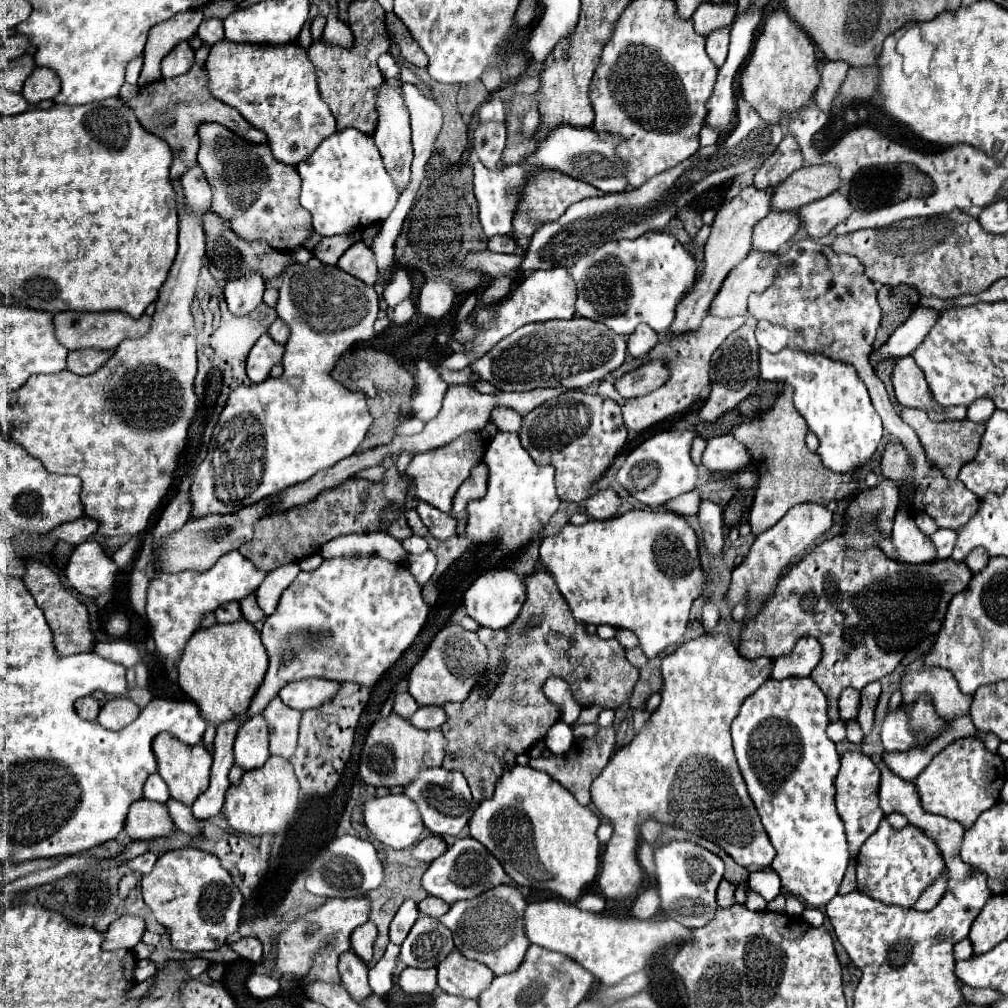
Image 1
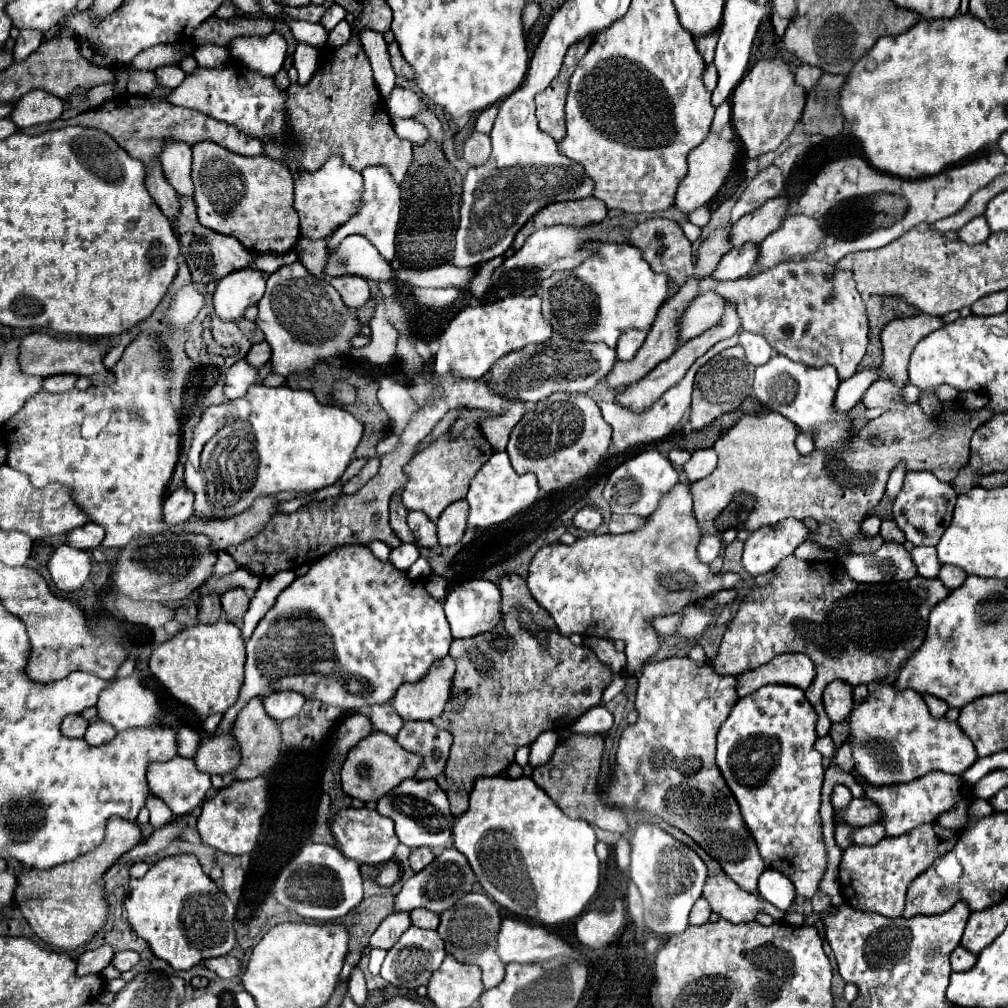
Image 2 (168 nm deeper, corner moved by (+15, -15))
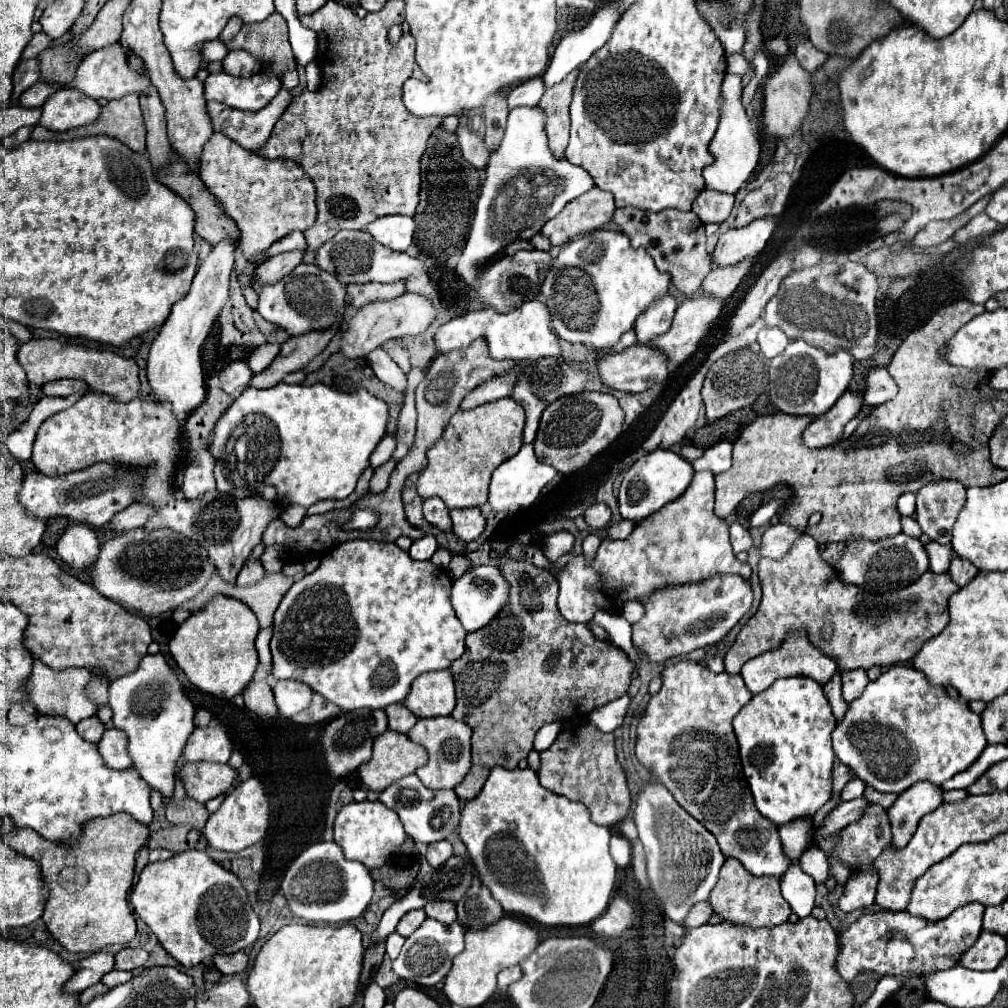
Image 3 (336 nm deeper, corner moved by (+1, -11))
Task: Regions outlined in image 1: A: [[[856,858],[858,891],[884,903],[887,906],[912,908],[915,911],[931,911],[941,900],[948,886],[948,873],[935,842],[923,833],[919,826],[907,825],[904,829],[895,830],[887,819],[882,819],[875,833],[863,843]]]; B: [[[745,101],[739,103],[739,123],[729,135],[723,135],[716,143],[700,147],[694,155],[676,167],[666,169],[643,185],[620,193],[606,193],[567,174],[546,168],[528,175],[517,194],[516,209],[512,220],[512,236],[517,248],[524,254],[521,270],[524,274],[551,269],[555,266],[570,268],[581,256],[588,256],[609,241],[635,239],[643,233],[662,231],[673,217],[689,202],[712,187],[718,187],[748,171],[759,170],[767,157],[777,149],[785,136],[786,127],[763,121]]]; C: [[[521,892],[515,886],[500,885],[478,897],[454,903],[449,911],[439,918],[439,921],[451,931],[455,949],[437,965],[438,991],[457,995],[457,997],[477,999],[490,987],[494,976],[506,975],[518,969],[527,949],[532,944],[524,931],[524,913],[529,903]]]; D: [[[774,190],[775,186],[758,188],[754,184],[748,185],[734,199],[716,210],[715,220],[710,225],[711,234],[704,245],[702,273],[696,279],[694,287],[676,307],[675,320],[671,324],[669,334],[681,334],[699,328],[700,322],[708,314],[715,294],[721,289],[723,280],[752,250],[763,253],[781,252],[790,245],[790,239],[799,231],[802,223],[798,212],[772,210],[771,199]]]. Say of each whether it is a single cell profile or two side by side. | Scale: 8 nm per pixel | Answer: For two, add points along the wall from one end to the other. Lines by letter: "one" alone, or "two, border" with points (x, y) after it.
A: two, border (944, 870), (912, 904), (912, 908)
B: two, border (603, 194), (577, 200), (555, 220), (544, 223), (532, 235), (523, 253)
C: two, border (455, 949), (468, 958), (482, 962), (494, 975)
D: two, border (772, 210), (754, 225), (751, 239), (752, 249)

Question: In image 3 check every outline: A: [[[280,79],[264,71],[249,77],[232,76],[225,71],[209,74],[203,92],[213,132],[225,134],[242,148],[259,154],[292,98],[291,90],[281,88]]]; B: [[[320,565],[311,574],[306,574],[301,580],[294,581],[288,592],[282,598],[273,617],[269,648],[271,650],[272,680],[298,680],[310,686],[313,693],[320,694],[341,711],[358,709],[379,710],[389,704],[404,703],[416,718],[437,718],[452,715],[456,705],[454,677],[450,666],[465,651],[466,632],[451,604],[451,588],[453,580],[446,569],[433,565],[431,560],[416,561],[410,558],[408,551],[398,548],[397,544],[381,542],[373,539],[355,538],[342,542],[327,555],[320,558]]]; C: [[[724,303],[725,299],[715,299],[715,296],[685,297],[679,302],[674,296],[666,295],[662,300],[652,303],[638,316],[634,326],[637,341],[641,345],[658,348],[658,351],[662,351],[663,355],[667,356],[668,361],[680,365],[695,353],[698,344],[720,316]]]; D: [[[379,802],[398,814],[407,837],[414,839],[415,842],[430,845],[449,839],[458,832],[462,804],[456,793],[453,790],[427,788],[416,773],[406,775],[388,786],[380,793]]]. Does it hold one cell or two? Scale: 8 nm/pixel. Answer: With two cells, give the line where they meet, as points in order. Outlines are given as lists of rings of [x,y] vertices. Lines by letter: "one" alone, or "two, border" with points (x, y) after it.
A: two, border (281, 88), (263, 107), (256, 110), (236, 109), (214, 99), (207, 101)
B: two, border (449, 668), (427, 671), (420, 675), (410, 685), (403, 702)
C: two, border (678, 301), (670, 326), (650, 344)
D: one

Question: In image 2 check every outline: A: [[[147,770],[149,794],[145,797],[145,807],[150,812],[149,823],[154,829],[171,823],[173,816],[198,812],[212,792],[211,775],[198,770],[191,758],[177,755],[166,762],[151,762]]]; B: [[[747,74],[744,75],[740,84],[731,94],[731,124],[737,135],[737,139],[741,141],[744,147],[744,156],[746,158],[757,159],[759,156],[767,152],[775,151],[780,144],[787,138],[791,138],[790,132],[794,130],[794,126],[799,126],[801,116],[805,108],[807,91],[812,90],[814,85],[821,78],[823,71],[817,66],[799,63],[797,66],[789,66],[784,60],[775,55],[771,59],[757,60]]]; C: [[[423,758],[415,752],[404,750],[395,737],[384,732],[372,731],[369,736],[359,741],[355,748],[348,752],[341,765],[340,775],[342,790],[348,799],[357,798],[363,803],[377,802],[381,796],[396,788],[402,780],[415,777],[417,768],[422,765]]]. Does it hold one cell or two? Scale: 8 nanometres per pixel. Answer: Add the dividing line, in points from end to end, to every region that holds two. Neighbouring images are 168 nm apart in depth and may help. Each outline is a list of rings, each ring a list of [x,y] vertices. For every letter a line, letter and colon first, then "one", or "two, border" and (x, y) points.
A: two, border (149, 793), (157, 795), (173, 815)
B: two, border (793, 68), (792, 76), (794, 81), (807, 90)
C: one

